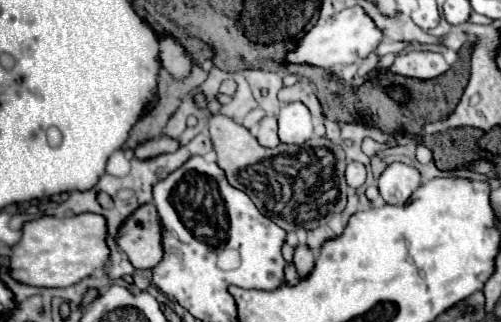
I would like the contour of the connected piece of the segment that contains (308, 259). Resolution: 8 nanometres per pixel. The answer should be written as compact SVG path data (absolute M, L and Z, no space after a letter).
M299 245L299 247L295 249L293 263L295 263L295 267L297 267L297 273L299 273L299 277L301 277L301 279L309 277L309 273L311 273L311 271L313 271L313 267L315 267L315 259L313 259L313 255L311 255L309 247L303 247L303 245Z

